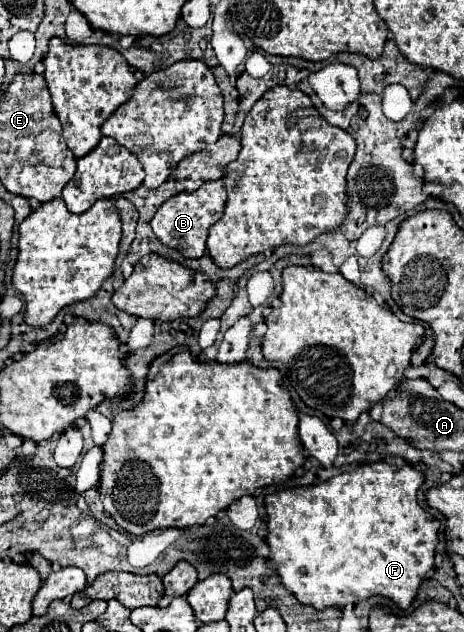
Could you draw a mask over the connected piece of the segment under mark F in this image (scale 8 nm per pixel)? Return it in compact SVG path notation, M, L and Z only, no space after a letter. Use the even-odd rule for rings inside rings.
M387 462L363 464L353 472L337 474L319 486L291 488L265 498L269 544L269 560L281 576L283 586L307 606L325 610L331 606L357 604L371 596L391 598L401 610L407 610L417 590L433 570L439 522L417 504L417 490L425 482L425 474L413 466L391 466Z

